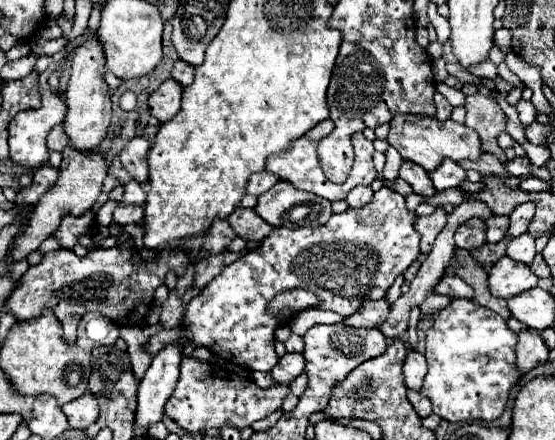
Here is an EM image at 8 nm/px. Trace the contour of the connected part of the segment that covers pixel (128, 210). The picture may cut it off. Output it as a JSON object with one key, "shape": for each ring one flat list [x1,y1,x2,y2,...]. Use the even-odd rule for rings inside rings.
{"shape":[[120,205,119,210,113,213,113,221,120,225,128,225,128,223,138,223,144,217,144,207,136,207,136,205]]}

